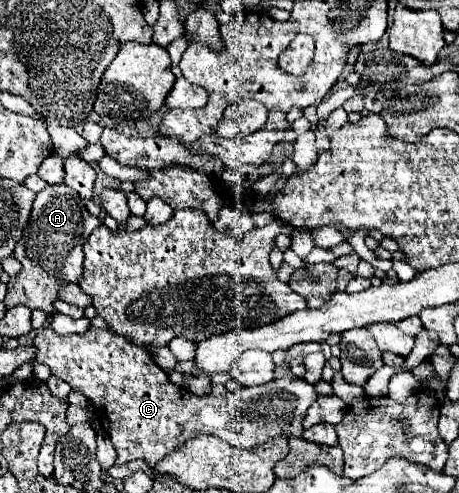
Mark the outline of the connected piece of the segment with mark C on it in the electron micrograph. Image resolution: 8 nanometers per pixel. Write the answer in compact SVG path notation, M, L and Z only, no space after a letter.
M92 326L84 334L70 336L58 336L54 330L42 328L34 338L34 346L38 348L36 360L92 402L96 418L118 452L118 464L144 460L148 468L154 468L162 456L182 448L200 434L214 434L242 450L250 450L280 434L286 438L302 436L302 418L318 398L312 384L290 374L276 374L276 380L264 386L242 388L236 394L196 396L182 386L174 386L148 350L114 336L110 330Z

